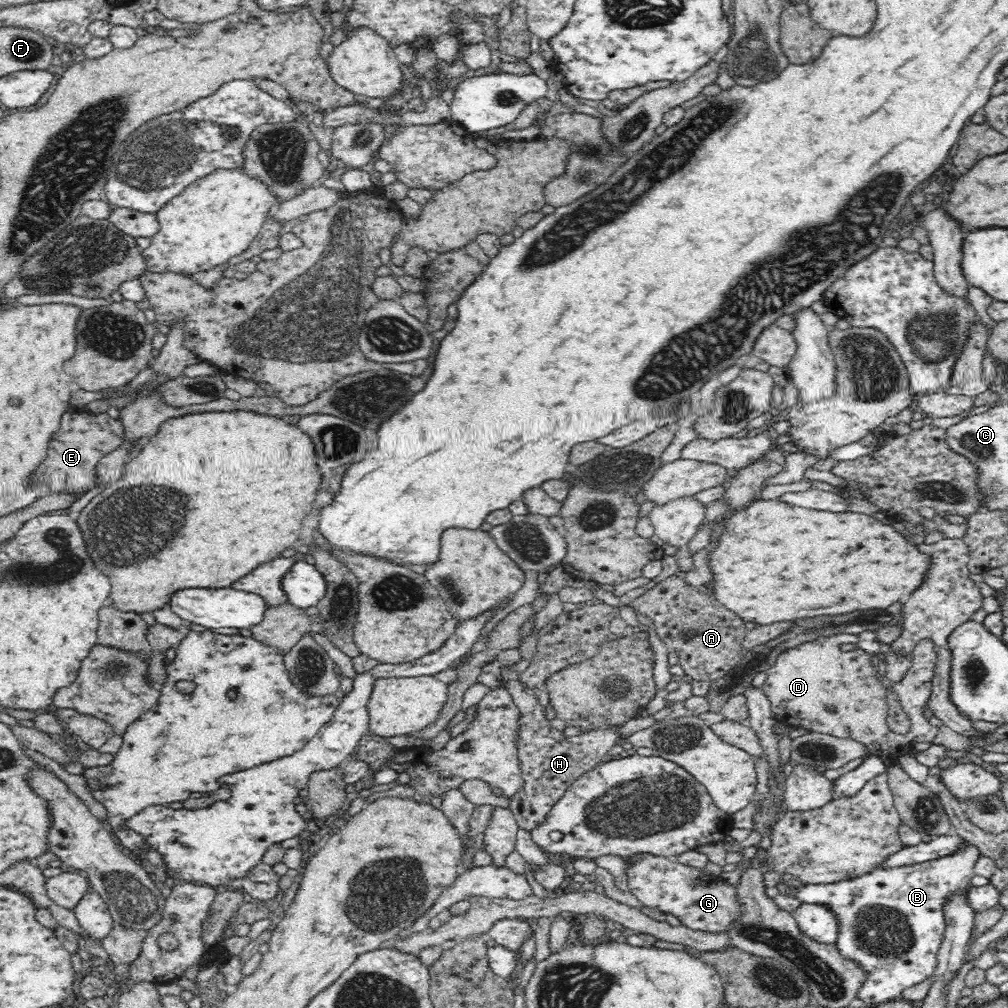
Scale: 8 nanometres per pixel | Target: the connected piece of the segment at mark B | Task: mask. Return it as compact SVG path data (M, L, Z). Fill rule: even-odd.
M976 848L958 852L954 856L946 856L935 860L926 860L918 864L887 866L853 880L836 884L811 884L799 888L795 896L805 904L816 904L826 908L833 914L837 924L837 938L834 944L837 954L845 963L852 964L863 972L863 979L856 989L853 998L865 1002L866 1006L888 1004L901 1000L901 994L935 975L940 966L939 952L941 950L946 930L941 902L945 896L953 893L958 887L970 885L975 876L973 866L978 860L979 851Z

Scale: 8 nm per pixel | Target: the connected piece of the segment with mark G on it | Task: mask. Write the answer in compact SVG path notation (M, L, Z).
M633 852L628 857L628 886L632 894L646 906L656 906L677 916L682 924L694 930L724 932L725 925L735 915L735 887L721 882L720 878L706 876L701 870L677 864L674 859L655 855L651 852Z

